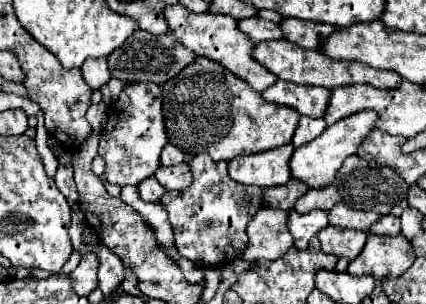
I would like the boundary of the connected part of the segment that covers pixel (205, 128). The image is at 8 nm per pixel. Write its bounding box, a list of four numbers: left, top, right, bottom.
[163,57,301,161]

